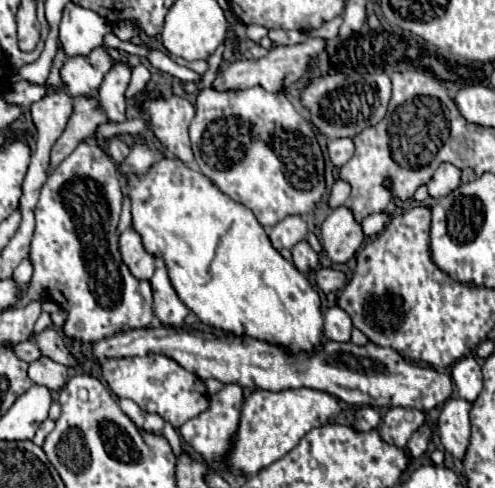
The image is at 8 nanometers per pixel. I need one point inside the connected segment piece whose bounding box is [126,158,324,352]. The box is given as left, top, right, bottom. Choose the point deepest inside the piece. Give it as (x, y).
(221, 263)

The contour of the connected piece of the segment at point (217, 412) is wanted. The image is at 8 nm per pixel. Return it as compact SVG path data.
M226 384L222 386L220 392L210 396L210 406L208 410L204 410L200 416L188 420L182 428L180 434L182 438L198 452L202 454L206 460L218 462L222 466L224 456L228 454L230 446L232 446L232 436L236 434L238 428L238 420L240 420L240 408L244 402L244 390L238 384Z

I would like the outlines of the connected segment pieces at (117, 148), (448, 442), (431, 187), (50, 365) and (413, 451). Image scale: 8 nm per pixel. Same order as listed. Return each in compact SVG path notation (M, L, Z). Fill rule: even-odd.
M112 138L110 140L110 144L108 144L108 154L112 156L112 160L118 164L118 162L122 162L126 156L128 156L128 146L120 140L120 138Z
M450 398L444 402L438 418L438 436L442 446L456 458L464 458L470 438L470 414L472 404L462 398Z
M440 164L432 180L426 184L432 198L444 198L460 186L460 170L452 164Z
M40 358L30 364L28 376L34 384L42 384L48 390L60 390L68 382L68 368L54 360Z
M424 424L424 426L420 426L420 428L416 430L416 434L412 434L412 438L408 440L408 444L406 444L406 454L408 454L410 458L420 458L420 456L426 452L426 448L428 448L428 440L430 440L430 426Z

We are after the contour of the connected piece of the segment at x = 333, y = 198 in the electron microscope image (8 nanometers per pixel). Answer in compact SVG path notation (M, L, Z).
M336 180L334 186L332 186L332 190L330 190L328 206L330 208L340 208L348 200L348 196L350 196L350 186L346 182L342 182L342 180Z

